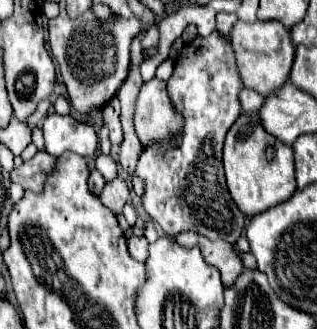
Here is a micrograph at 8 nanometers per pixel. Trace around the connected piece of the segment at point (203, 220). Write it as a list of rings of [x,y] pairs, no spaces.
[[[219,31],[209,37],[195,37],[175,59],[167,91],[177,111],[185,117],[183,143],[165,153],[149,147],[141,153],[137,163],[137,173],[147,183],[141,203],[167,235],[195,231],[209,239],[223,239],[229,243],[235,243],[241,237],[247,217],[227,191],[221,163],[225,135],[241,115],[241,103],[237,99],[241,87],[243,83],[237,73],[231,43]]]

